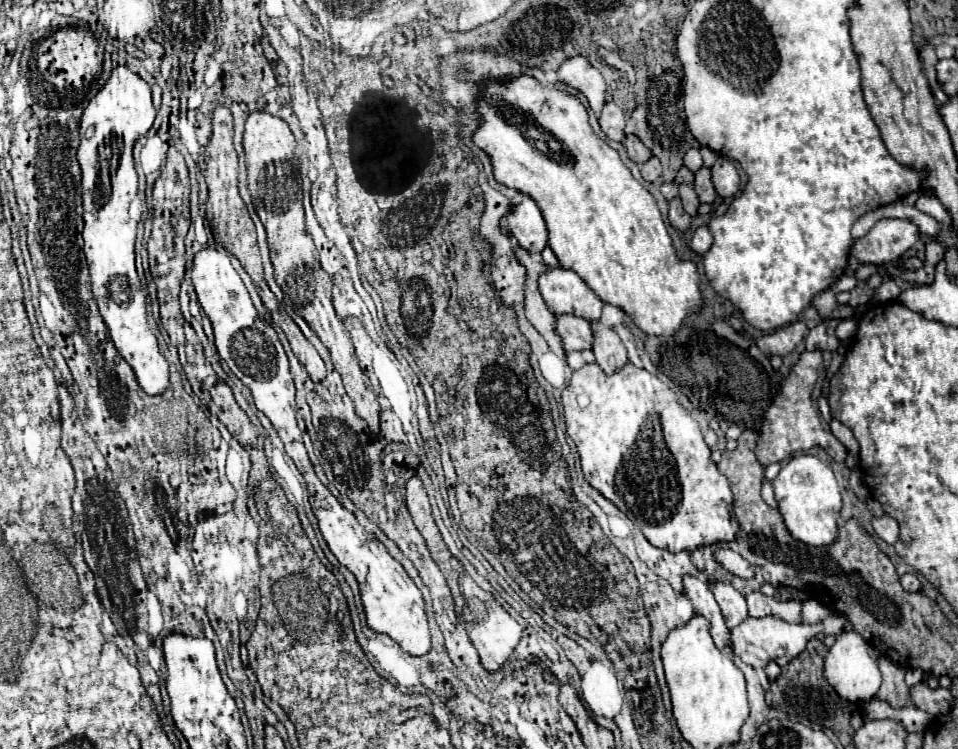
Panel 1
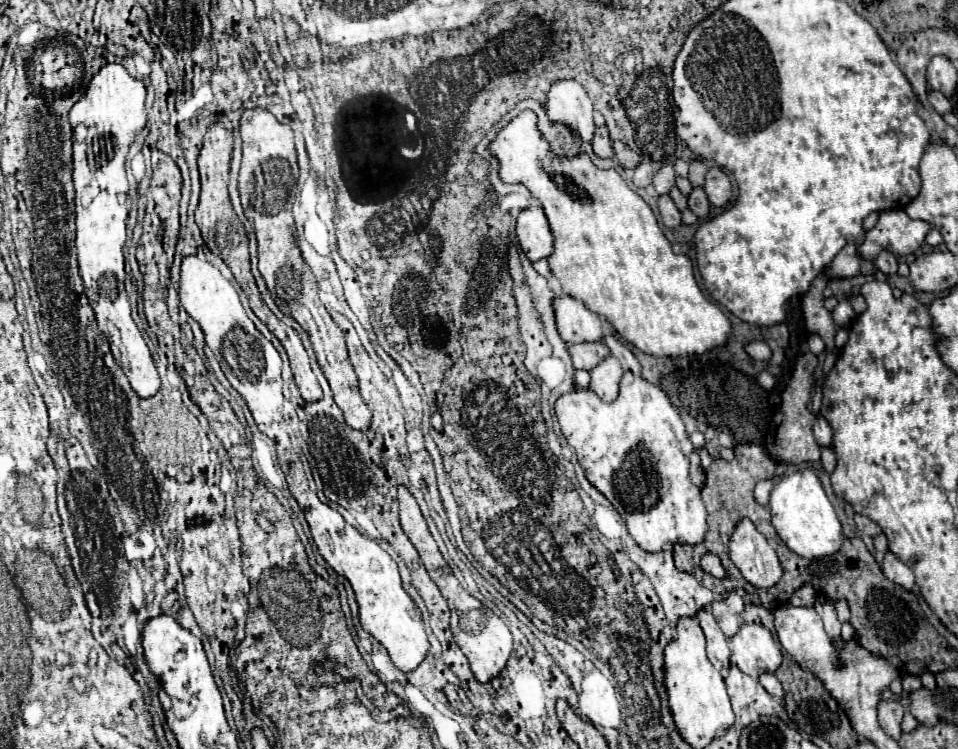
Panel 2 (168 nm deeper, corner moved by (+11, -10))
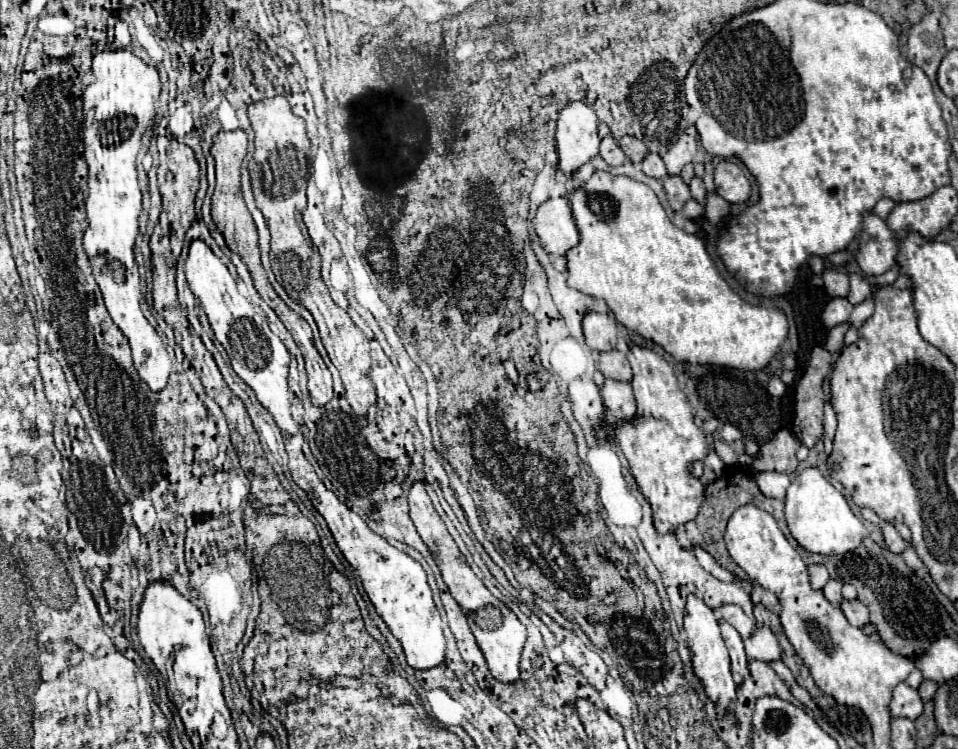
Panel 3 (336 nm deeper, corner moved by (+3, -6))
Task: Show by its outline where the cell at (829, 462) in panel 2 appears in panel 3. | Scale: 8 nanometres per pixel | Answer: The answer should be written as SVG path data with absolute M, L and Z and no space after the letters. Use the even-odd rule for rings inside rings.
M826 406L824 408L824 446L826 446L826 454L832 452L834 432L836 432L836 412L834 412L832 406Z

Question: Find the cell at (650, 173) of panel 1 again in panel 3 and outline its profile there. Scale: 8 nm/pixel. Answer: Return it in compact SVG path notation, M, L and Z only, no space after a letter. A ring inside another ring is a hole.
M648 154L642 160L642 172L646 176L652 176L652 178L664 178L666 176L666 166L664 166L664 162L658 154Z

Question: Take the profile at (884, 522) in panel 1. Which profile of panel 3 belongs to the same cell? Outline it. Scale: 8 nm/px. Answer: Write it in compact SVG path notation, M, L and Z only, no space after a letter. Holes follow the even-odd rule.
M884 522L884 524L882 524L882 532L884 532L884 540L886 540L886 546L888 546L888 550L890 550L890 552L900 554L900 552L908 546L908 542L906 542L906 540L902 540L902 538L900 538L900 534L896 532L896 528L894 528L894 526L890 526L888 522Z

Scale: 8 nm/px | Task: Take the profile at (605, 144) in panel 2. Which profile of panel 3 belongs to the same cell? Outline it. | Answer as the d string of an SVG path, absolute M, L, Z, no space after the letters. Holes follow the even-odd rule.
M608 134L608 136L604 136L602 138L602 142L600 142L600 156L610 164L610 166L618 166L618 164L622 164L624 162L624 152L620 150L620 146L616 144L616 140Z

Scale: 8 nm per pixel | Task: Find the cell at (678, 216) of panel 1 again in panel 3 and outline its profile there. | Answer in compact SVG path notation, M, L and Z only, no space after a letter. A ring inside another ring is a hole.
M666 176L664 178L664 190L668 194L668 202L670 202L674 212L680 212L684 208L684 204L690 200L690 190L682 182L680 176Z

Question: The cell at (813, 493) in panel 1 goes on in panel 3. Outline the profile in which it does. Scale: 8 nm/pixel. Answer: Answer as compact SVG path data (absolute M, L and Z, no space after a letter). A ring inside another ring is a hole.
M822 444L810 450L810 456L798 468L798 472L800 470L802 472L794 476L792 484L786 490L784 516L792 532L792 538L804 550L814 554L824 554L824 556L846 554L846 552L852 552L862 542L862 538L868 536L868 530L863 523L865 520L852 514L846 498L820 474L820 470L824 470L824 464L822 464L824 460L826 460L826 454L822 450ZM808 466L816 466L816 468L808 468Z

